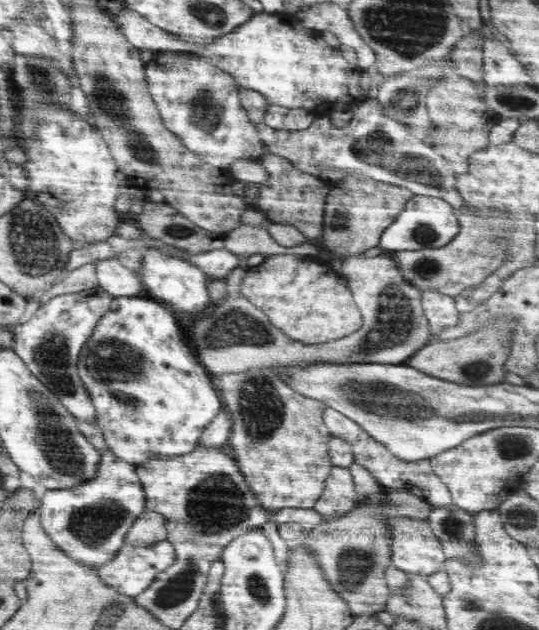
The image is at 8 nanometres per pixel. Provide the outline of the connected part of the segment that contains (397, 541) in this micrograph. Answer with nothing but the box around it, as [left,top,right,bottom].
[387,517,446,576]

